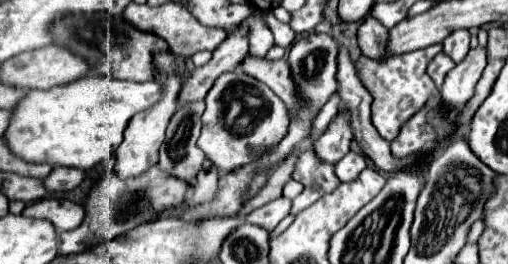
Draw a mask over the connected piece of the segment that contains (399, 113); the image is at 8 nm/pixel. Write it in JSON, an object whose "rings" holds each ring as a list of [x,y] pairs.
{"rings":[[[433,44],[425,50],[415,50],[415,52],[407,52],[401,56],[391,56],[383,62],[371,60],[367,56],[361,56],[355,66],[357,66],[357,76],[361,78],[363,86],[371,92],[373,96],[373,104],[371,104],[371,122],[377,128],[377,132],[385,138],[385,140],[393,140],[397,138],[401,126],[413,116],[417,114],[431,98],[439,96],[437,86],[433,84],[433,80],[425,74],[427,64],[433,60],[435,54],[441,52],[441,44]]]}

